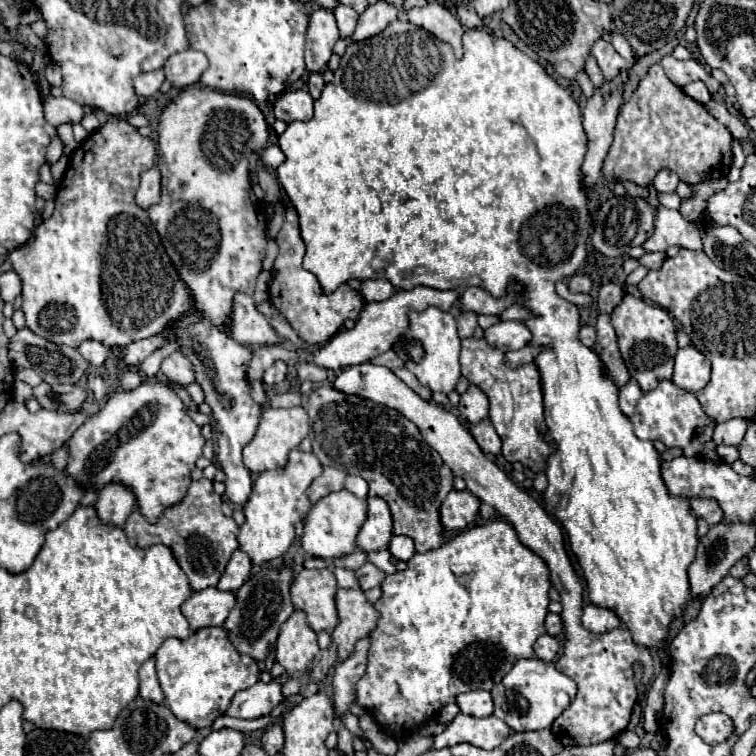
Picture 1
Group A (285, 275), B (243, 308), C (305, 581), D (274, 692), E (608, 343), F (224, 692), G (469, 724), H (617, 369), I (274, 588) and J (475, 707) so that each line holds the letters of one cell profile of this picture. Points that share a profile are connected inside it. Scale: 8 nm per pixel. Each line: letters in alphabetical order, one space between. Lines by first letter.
A
B
C
D
E H
F
G
I
J

